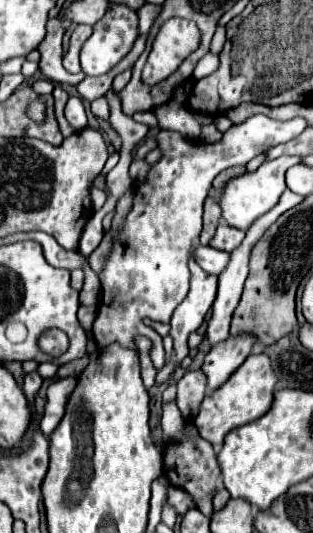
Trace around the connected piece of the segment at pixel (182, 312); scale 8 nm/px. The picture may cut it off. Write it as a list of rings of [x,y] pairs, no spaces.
[[[189,263],[189,269],[191,269],[191,289],[189,289],[189,295],[183,299],[183,303],[173,311],[173,317],[171,317],[171,337],[173,337],[173,343],[175,343],[175,357],[177,361],[181,363],[185,357],[187,357],[187,337],[191,331],[197,331],[199,325],[203,323],[207,311],[211,309],[213,301],[215,301],[215,295],[217,295],[217,275],[207,275],[197,263]]]

